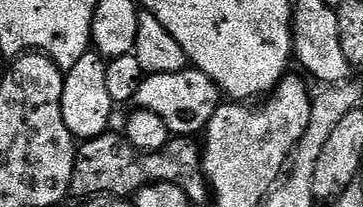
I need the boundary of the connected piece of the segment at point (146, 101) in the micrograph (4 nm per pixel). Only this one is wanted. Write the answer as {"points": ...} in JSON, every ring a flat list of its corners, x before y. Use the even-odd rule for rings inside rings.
{"points":[[188,68,168,74,148,74,137,88,134,105,148,110,165,120,168,131,175,136,199,136,206,131,213,112,221,104,219,85,205,72],[196,134,196,135,195,135]]}

